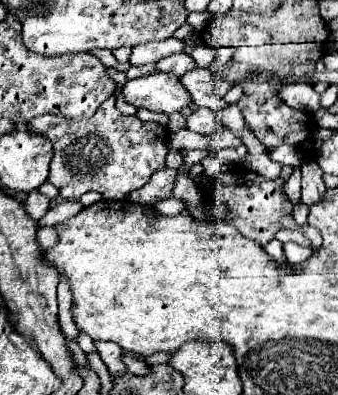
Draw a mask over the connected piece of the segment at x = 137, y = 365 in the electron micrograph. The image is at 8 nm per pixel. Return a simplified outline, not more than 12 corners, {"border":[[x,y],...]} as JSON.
{"border":[[124,355],[124,363],[132,375],[150,375],[150,369],[142,359]]}

